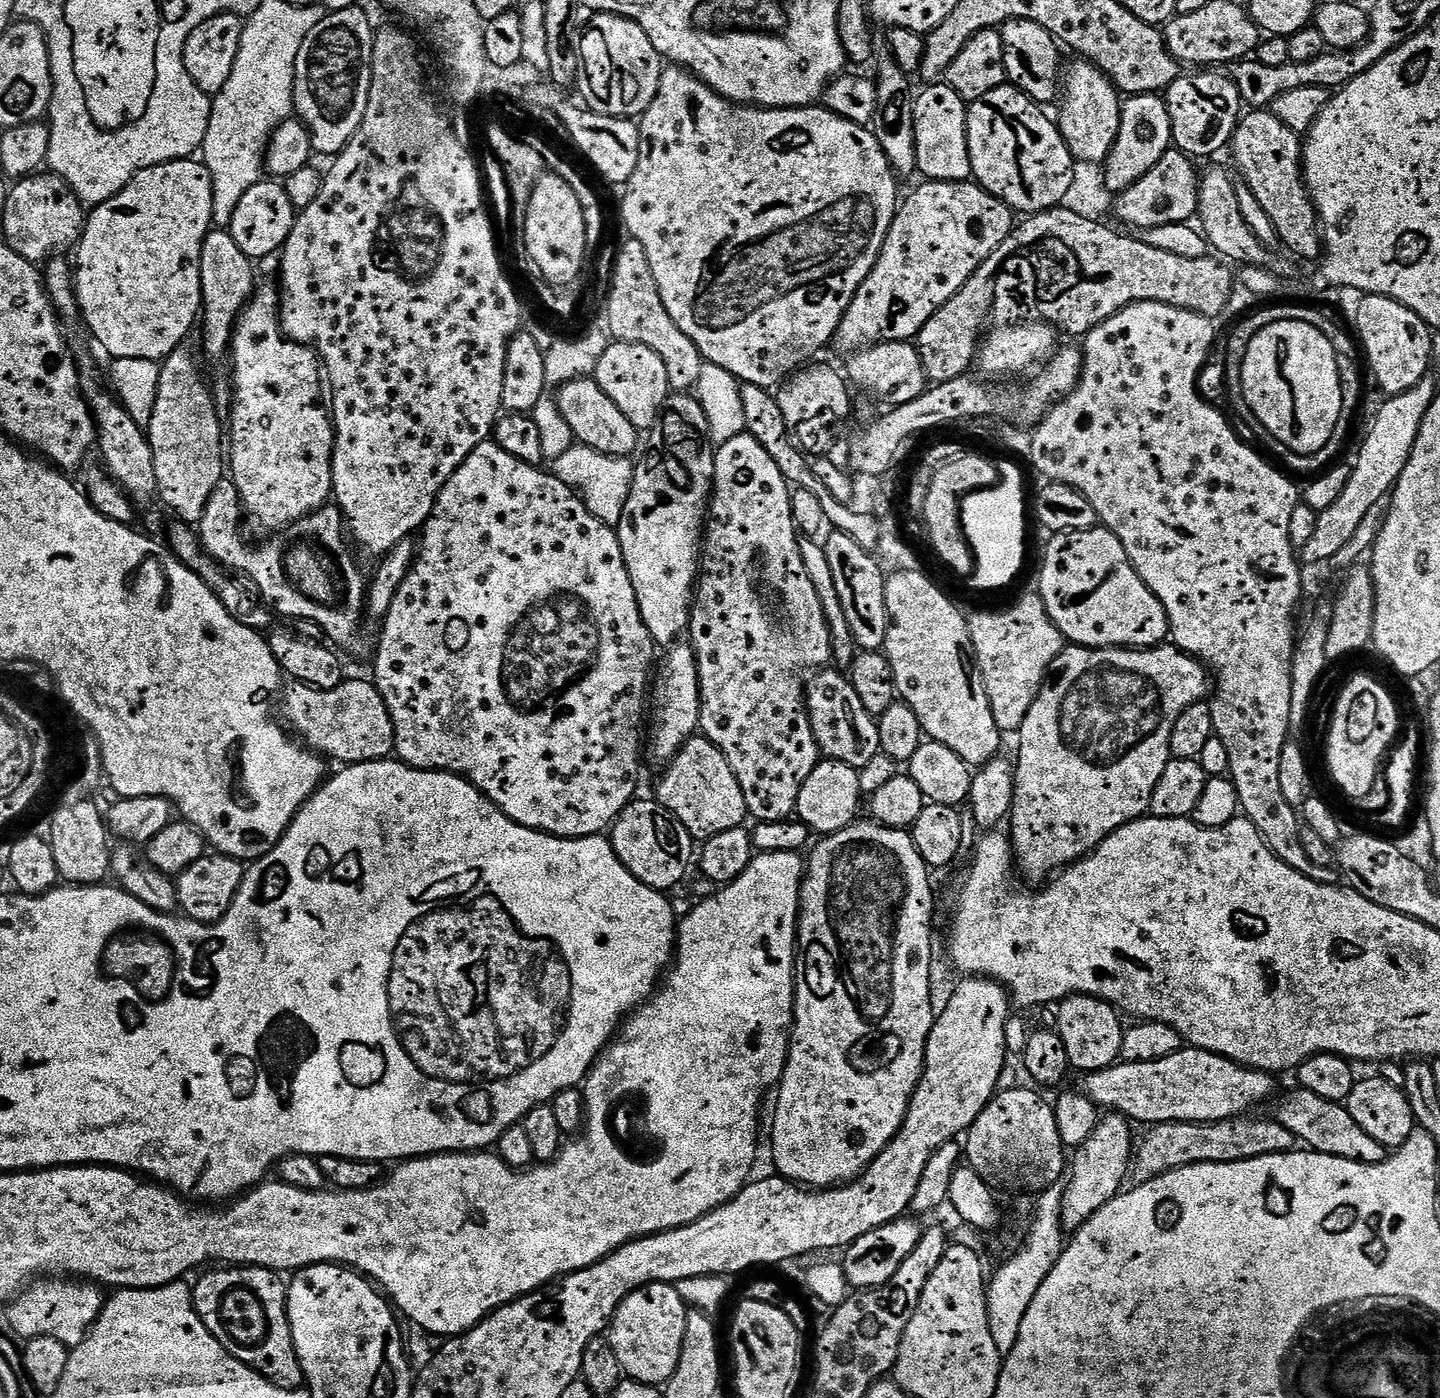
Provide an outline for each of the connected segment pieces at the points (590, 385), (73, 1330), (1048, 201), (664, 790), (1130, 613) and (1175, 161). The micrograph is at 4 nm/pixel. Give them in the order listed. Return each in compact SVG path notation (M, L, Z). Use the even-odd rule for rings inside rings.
M581 378L571 380L569 384L560 385L554 399L558 410L562 410L562 416L566 418L566 426L570 426L576 444L585 444L588 448L598 450L607 456L631 457L636 448L636 436L638 429L610 402L606 390L598 386L595 378Z
M40 1278L31 1286L24 1289L15 1300L7 1305L8 1324L17 1332L24 1336L25 1341L32 1340L36 1336L46 1338L58 1338L69 1350L80 1345L88 1333L92 1331L92 1325L100 1317L100 1311L104 1309L105 1293L100 1293L101 1289L92 1282L77 1282L72 1278Z
M1007 82L968 104L968 149L975 183L985 188L991 196L997 196L1016 214L1046 212L1063 205L1072 191L1074 157L1066 146L1057 121L1053 117L1051 120L1040 108L1043 107L1031 100L1022 89L1013 88Z
M703 735L687 740L665 768L668 769L654 792L655 799L674 813L697 841L709 840L714 834L722 834L722 830L739 828L749 819L746 798L742 798L742 786L734 770Z
M1109 528L1057 532L1047 538L1038 591L1065 641L1086 648L1155 648L1169 639L1162 602L1144 585Z
M1170 150L1134 186L1115 197L1116 216L1124 224L1129 224L1132 230L1140 228L1169 226L1171 223L1185 223L1196 216L1196 207L1200 197L1198 171L1194 165L1193 157L1183 152Z

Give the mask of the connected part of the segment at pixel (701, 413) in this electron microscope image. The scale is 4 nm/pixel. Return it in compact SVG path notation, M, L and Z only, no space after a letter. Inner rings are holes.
M686 392L670 394L647 436L648 453L641 458L640 464L638 460L635 465L632 489L620 515L618 535L642 622L657 645L671 646L687 633L688 622L692 619L694 589L698 583L702 555L702 533L706 528L712 494L716 453L708 430L707 407L695 395Z

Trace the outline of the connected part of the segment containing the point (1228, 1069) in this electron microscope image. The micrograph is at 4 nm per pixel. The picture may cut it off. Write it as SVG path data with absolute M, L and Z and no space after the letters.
M1185 1046L1169 1056L1132 1058L1129 1064L1124 1063L1117 1062L1101 1072L1087 1073L1083 1077L1082 1091L1101 1109L1111 1110L1137 1125L1151 1126L1175 1120L1209 1124L1251 1113L1251 1108L1273 1099L1273 1077L1269 1073L1235 1064L1225 1056L1201 1048Z

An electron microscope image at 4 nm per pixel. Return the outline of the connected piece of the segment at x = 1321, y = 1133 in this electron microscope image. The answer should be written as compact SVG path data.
M1299 1086L1293 1088L1293 1092L1288 1092L1280 1101L1279 1099L1275 1101L1277 1104L1274 1119L1282 1126L1286 1126L1290 1134L1298 1134L1298 1138L1302 1138L1311 1151L1363 1164L1380 1164L1388 1159L1389 1149L1384 1148L1382 1142L1370 1138L1370 1134L1366 1134L1366 1130L1362 1130L1362 1126L1354 1122L1354 1118L1343 1103L1318 1098L1318 1094Z

